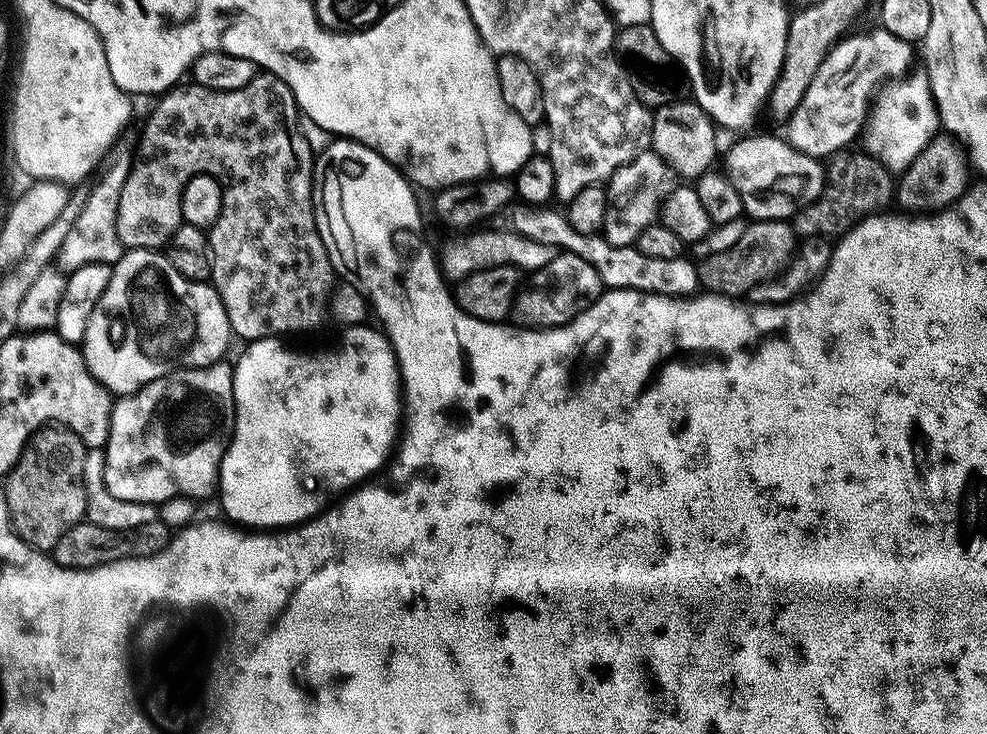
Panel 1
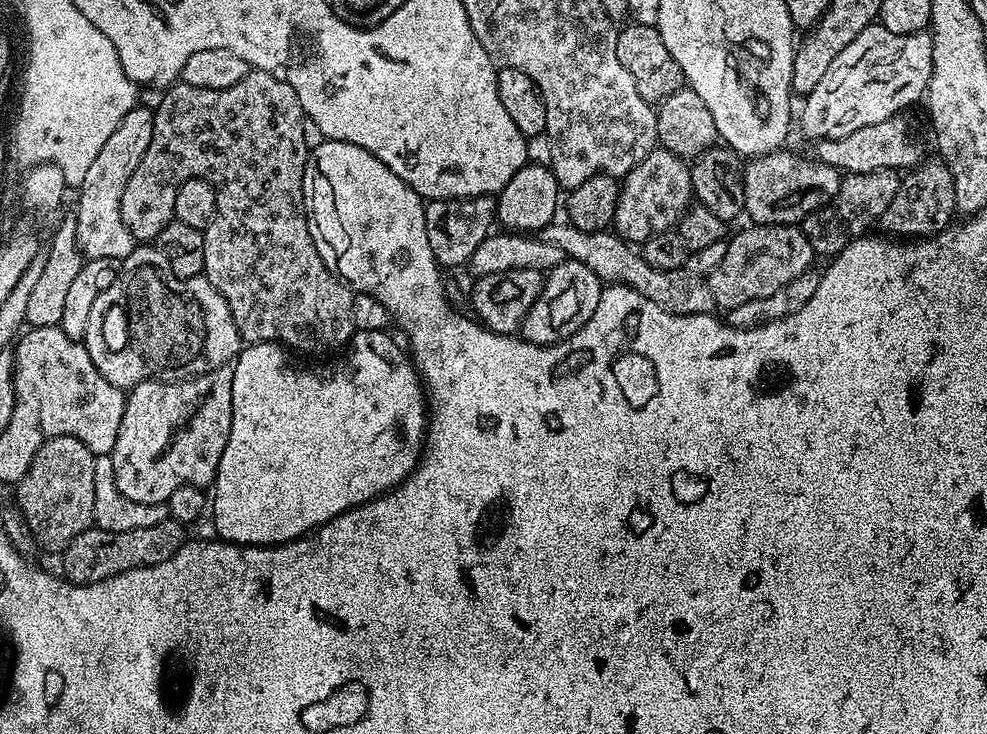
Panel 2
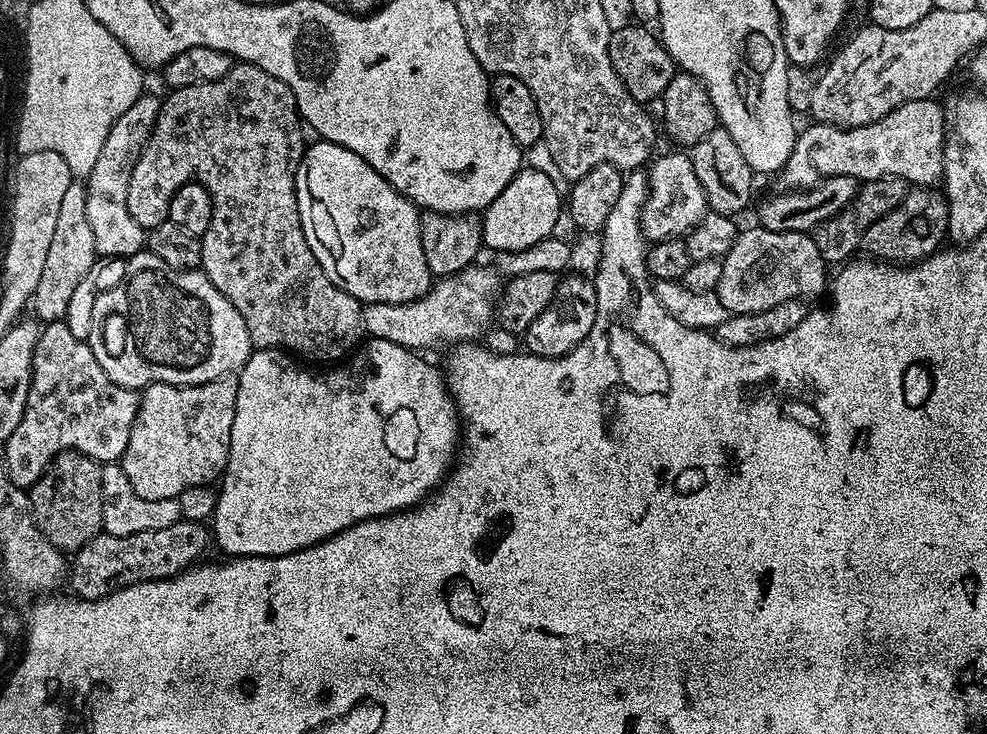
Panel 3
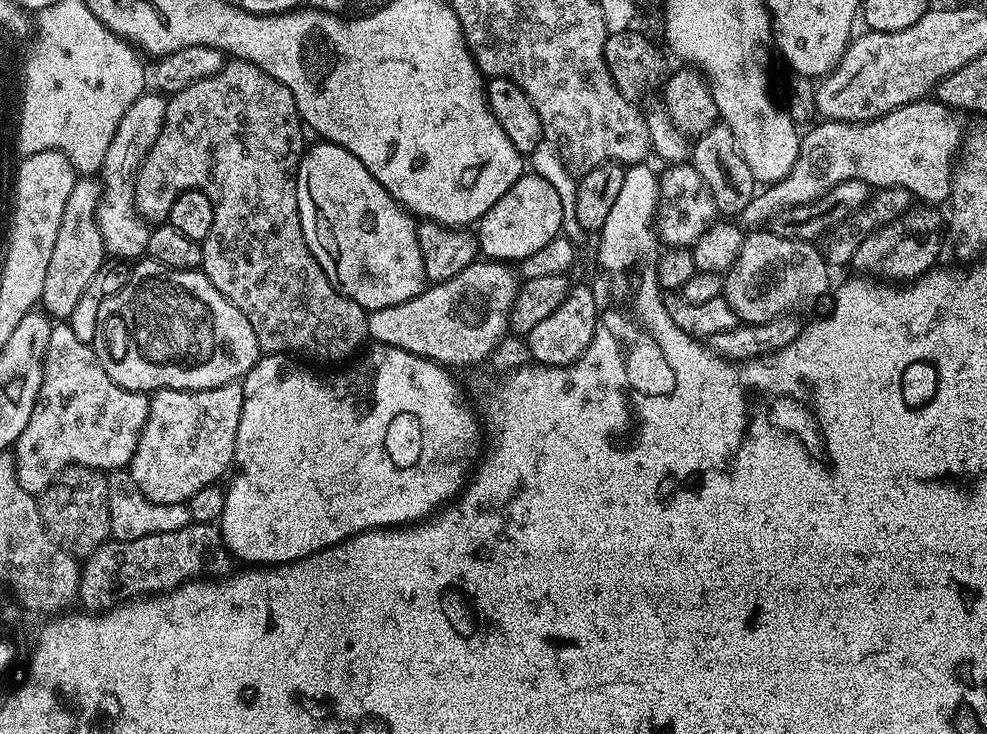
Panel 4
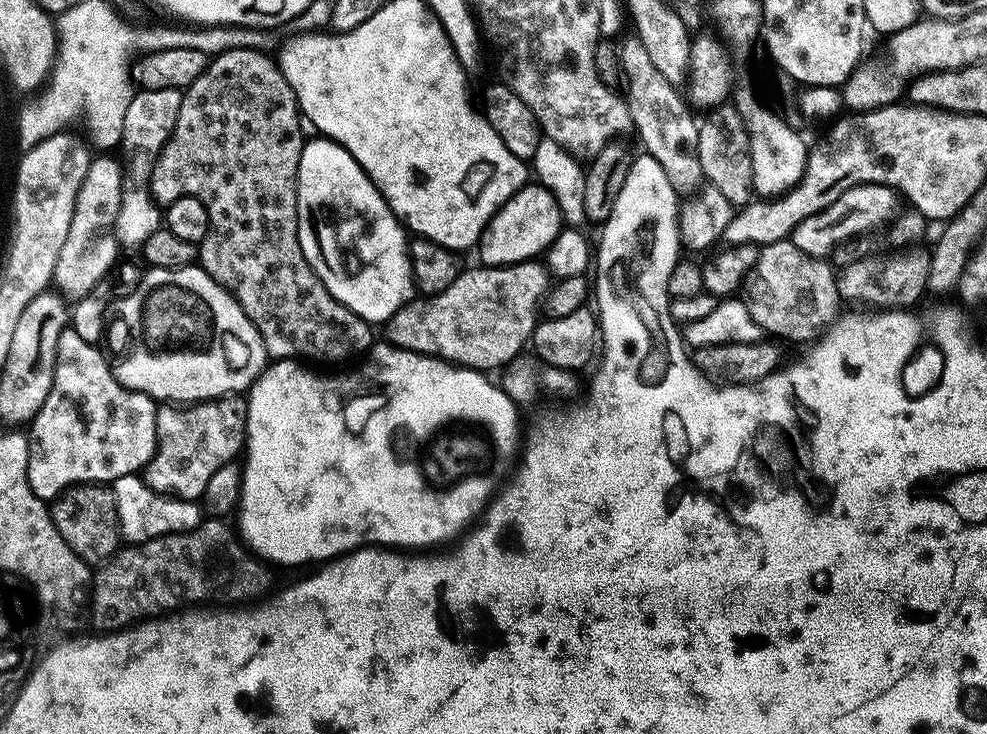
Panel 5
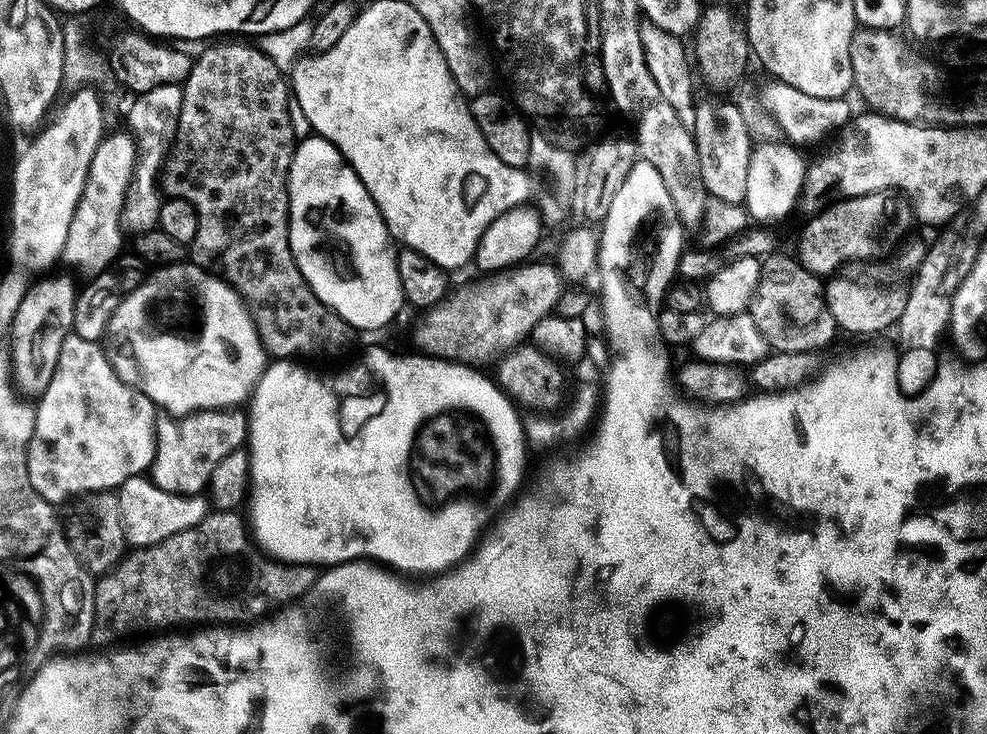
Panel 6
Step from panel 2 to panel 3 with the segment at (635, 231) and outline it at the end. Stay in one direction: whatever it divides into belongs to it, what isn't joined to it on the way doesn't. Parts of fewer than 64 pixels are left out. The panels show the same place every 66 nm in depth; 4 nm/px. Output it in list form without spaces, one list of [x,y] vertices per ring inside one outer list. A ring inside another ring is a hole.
[[[684,150],[676,151],[680,152],[668,152],[660,157],[657,155],[646,172],[648,196],[640,212],[640,224],[645,237],[652,242],[687,237],[690,229],[709,211],[702,182],[698,182],[698,174],[694,174],[691,155]]]

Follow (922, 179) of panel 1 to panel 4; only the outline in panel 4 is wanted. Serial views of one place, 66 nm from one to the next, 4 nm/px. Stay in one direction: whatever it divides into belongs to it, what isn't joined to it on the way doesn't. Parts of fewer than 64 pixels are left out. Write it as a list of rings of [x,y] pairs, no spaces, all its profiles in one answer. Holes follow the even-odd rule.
[[[916,206],[900,220],[887,224],[864,239],[862,246],[854,250],[851,262],[857,273],[880,282],[911,282],[920,279],[937,267],[940,256],[940,240],[935,234],[942,228],[942,216],[932,206]]]

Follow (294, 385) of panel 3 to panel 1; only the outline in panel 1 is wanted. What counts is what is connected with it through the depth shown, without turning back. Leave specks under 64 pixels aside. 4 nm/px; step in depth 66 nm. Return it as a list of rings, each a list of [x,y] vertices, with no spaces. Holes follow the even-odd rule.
[[[367,323],[354,324],[343,329],[342,335],[348,344],[338,344],[336,352],[324,352],[321,356],[309,354],[305,360],[300,360],[300,350],[293,356],[288,356],[289,345],[283,339],[254,340],[247,345],[248,348],[237,360],[234,360],[232,377],[234,378],[234,402],[236,403],[236,424],[232,427],[232,439],[228,441],[228,449],[220,463],[220,482],[218,497],[220,508],[225,512],[227,519],[233,525],[243,526],[248,530],[283,530],[295,528],[304,524],[313,516],[319,516],[324,511],[325,501],[312,500],[315,492],[329,492],[339,497],[349,490],[363,485],[380,467],[389,463],[394,449],[398,444],[398,433],[402,428],[402,417],[405,415],[405,401],[402,399],[402,383],[400,380],[400,365],[396,362],[396,355],[388,337],[379,327],[368,328]]]

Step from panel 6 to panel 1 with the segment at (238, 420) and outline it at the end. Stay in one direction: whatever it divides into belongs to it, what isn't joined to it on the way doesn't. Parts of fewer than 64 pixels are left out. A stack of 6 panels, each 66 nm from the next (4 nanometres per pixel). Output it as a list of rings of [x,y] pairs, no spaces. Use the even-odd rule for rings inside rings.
[[[228,362],[205,368],[180,368],[162,378],[154,378],[154,382],[144,384],[137,392],[121,396],[113,403],[110,434],[103,450],[106,490],[110,490],[114,498],[158,506],[166,502],[166,498],[201,498],[217,491],[220,463],[228,449],[228,441],[232,439],[232,427],[236,424],[232,369],[233,365]]]

